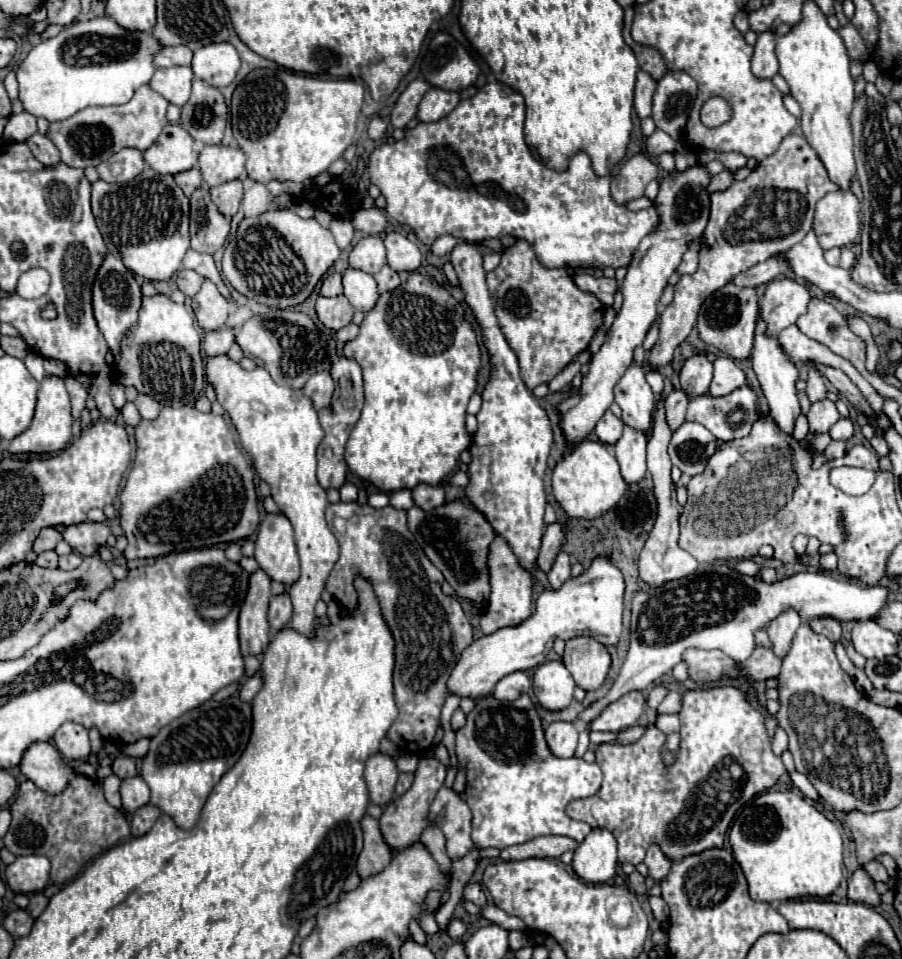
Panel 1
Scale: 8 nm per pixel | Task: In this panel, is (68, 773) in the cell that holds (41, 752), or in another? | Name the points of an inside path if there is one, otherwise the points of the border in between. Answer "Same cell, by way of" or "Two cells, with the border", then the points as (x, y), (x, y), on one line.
Same cell, by way of (56, 767)

